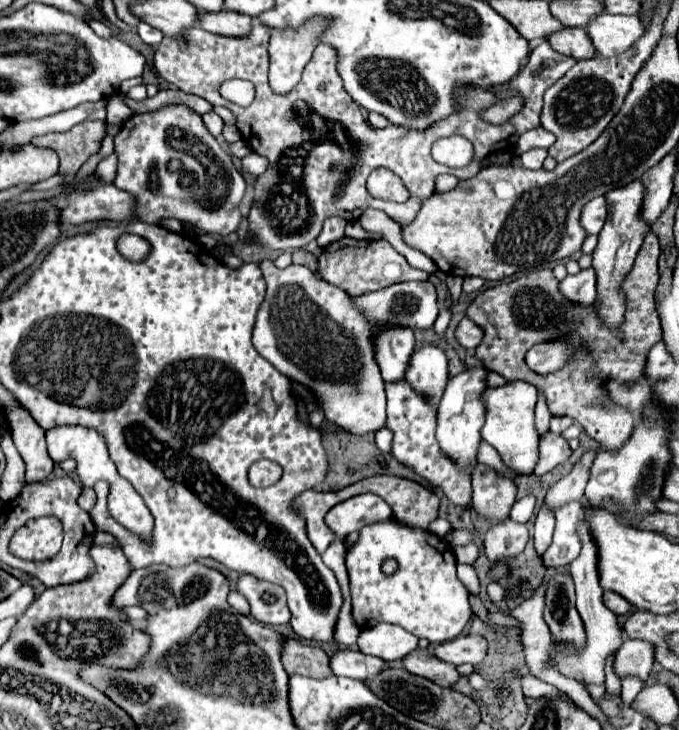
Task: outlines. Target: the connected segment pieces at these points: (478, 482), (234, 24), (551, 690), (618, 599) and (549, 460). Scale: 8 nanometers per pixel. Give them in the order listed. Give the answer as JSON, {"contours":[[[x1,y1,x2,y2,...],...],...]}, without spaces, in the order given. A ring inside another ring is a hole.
{"contours":[[[479,463,473,469,473,507,485,521,503,521,515,503,517,485,513,479,491,471,491,467]],[[233,11,219,13,201,13,199,23,205,31,227,35,227,37,245,37,251,33,251,17,239,15]],[[529,673,522,675,521,685,523,694,534,700,539,699,539,697,549,697,549,695,566,696,565,693,559,691,556,687,530,676]],[[605,591,605,593,603,593,603,603,605,603,615,615,625,615,625,613,629,613,629,611,633,609,633,605,631,605,627,599,623,599,621,595,611,593,611,591]],[[547,431,541,437,541,445,539,445,539,463,534,469,534,474,541,477,549,473,553,467,565,463,571,455,568,442,558,434]]]}

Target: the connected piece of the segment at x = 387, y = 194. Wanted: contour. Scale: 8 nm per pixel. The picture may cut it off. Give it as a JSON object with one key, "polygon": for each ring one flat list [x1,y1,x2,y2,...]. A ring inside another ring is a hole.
{"polygon":[[377,168,369,175,367,189,373,197,396,203,403,203,410,197,401,179,385,168]]}

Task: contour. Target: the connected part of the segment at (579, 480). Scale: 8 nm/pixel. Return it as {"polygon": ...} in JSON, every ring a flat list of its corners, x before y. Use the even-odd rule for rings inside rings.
{"polygon":[[585,451,583,457,573,465,571,473,565,475,561,481,557,481,549,489,545,503,551,507,551,511,559,509,561,505,565,505,569,501,579,501,583,497,585,485,589,481,589,469,591,469,593,459,595,459,595,451]]}

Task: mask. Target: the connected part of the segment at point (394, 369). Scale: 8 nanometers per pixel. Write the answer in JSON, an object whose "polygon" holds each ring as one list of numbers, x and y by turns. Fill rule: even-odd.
{"polygon":[[379,325,373,335,375,361,379,363,385,381,403,379,411,353,415,349,415,337,411,327,389,327]]}

